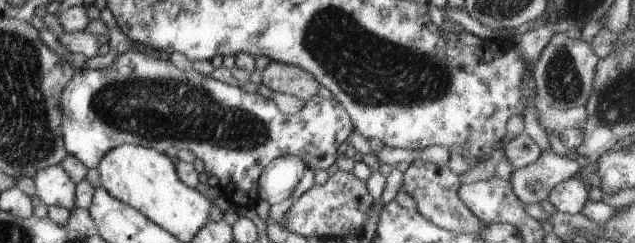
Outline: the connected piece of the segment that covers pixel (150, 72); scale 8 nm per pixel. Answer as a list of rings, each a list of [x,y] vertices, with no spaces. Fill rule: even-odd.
[[[131,50],[120,55],[107,68],[78,69],[62,92],[61,131],[65,150],[89,169],[97,168],[109,150],[122,144],[139,145],[160,153],[166,153],[168,148],[179,151],[187,148],[203,162],[205,174],[218,178],[221,195],[228,198],[234,208],[253,209],[260,200],[259,176],[267,164],[279,157],[297,156],[303,158],[309,170],[327,169],[337,161],[339,146],[356,130],[347,110],[335,98],[326,100],[317,94],[301,111],[286,114],[272,99],[258,92],[244,92],[239,86],[202,75],[193,68],[179,70],[170,61],[149,58]]]

